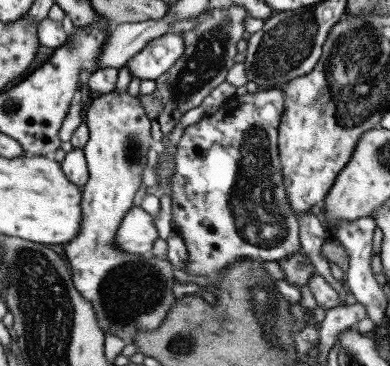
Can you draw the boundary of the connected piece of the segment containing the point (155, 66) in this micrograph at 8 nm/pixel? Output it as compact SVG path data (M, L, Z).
M175 33L164 34L151 40L144 48L127 61L127 70L132 78L157 80L183 55L183 40Z

